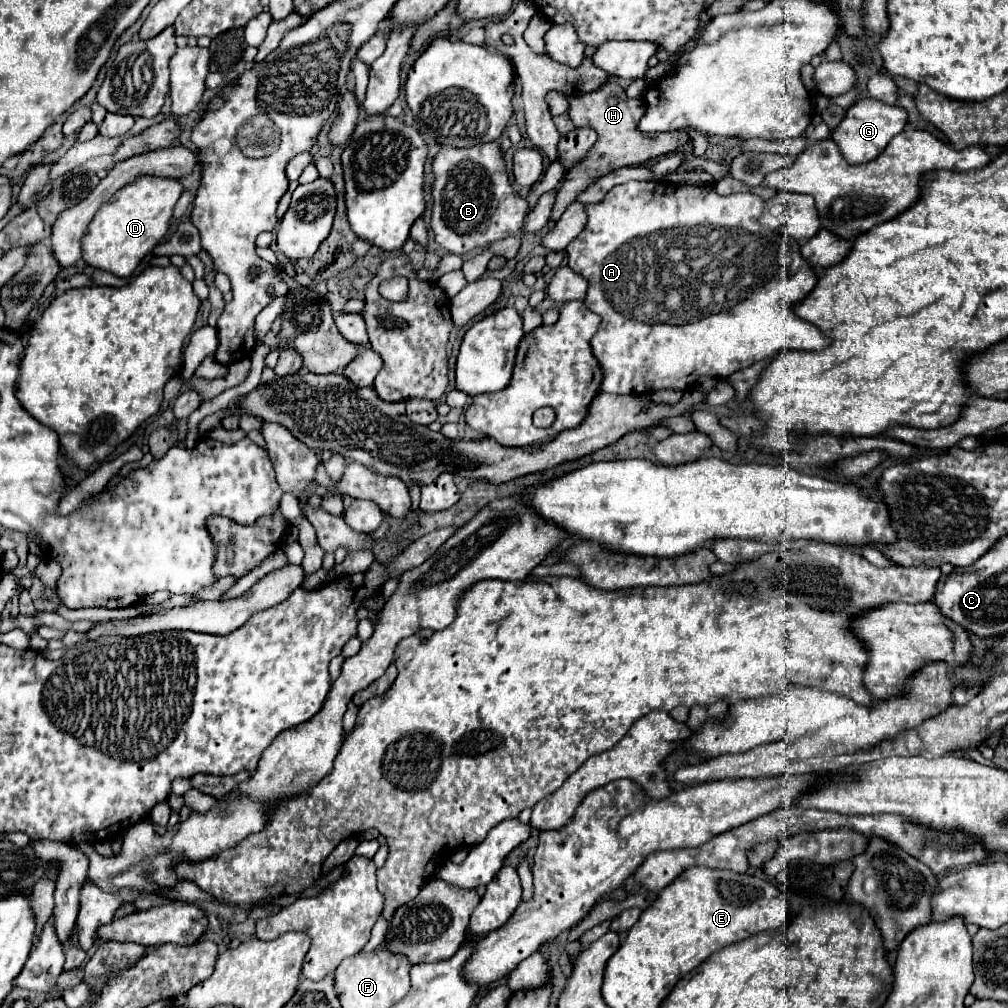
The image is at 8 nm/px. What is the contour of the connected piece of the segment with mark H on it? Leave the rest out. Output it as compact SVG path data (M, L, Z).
M606 81L602 87L598 87L592 93L584 93L584 95L570 95L568 97L568 115L570 121L574 123L574 127L590 127L598 133L598 141L596 145L590 149L588 157L576 165L566 181L560 185L554 209L552 209L552 217L554 221L560 219L560 215L564 213L564 209L576 199L576 195L588 187L596 177L602 177L614 169L620 167L628 167L628 165L642 165L648 159L654 157L662 157L668 155L680 147L686 145L686 141L690 139L686 131L668 131L668 133L642 133L638 129L638 117L642 117L642 99L628 99L624 89L614 83L614 81Z

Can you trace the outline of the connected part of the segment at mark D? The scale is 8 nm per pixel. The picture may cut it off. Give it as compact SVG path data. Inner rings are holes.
M152 175L138 177L136 181L124 185L106 205L102 205L102 209L92 219L84 237L82 259L96 269L104 269L118 277L128 277L166 235L174 205L182 191L184 187L178 179Z

